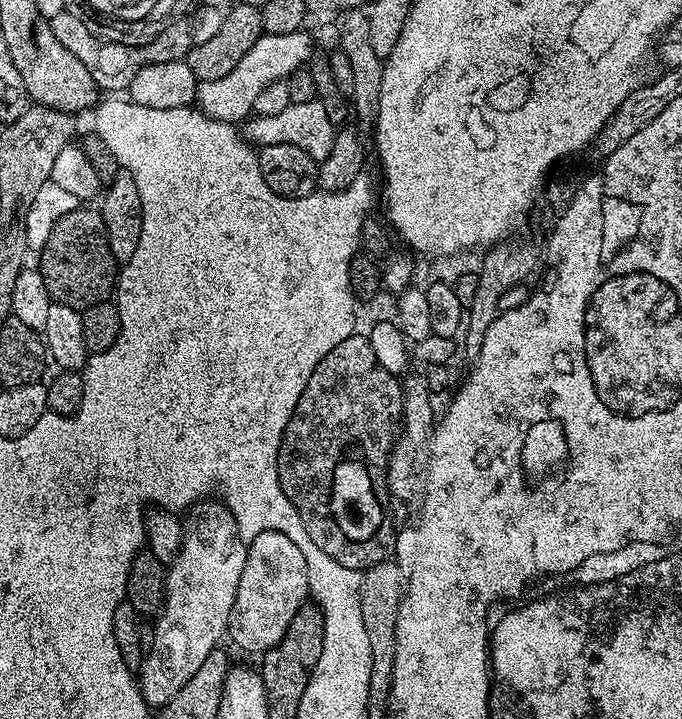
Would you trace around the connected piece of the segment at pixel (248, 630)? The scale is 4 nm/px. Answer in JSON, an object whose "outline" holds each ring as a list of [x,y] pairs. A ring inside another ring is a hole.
{"outline":[[[263,532],[248,544],[246,566],[242,566],[242,582],[234,594],[234,610],[230,614],[227,639],[233,640],[244,652],[268,652],[297,623],[296,615],[310,596],[306,558],[286,534]]]}

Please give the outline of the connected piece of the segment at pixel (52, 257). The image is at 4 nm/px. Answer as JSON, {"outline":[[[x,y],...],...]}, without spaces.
{"outline":[[[92,206],[75,208],[54,226],[46,246],[39,249],[38,269],[53,303],[83,312],[92,305],[105,303],[115,289],[118,262],[110,250],[104,215]]]}

